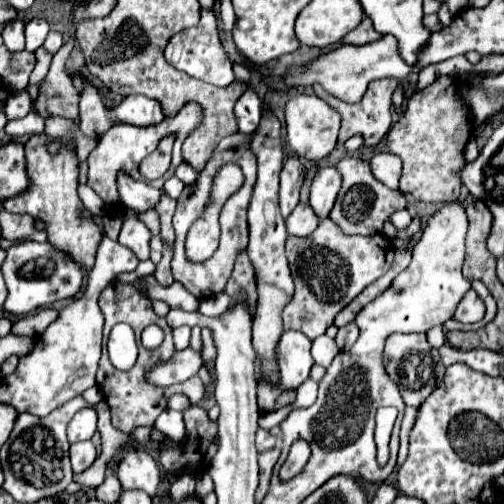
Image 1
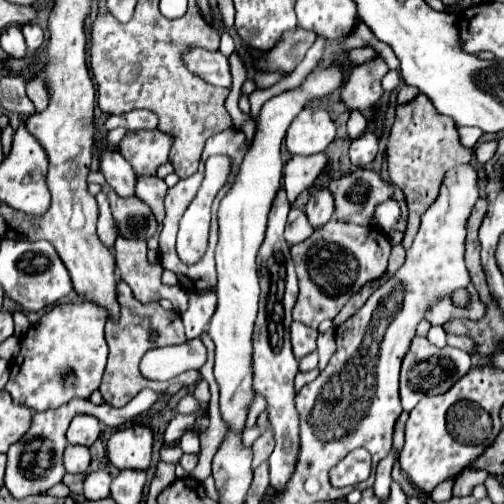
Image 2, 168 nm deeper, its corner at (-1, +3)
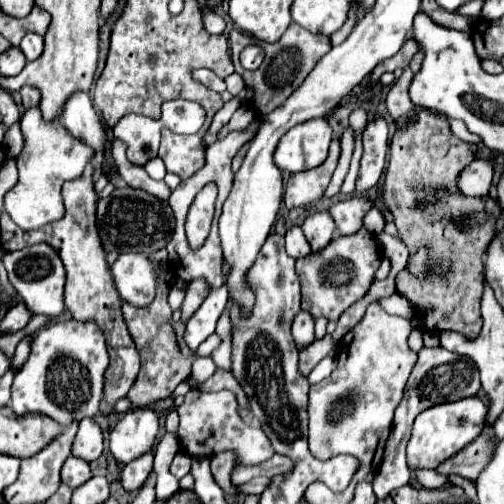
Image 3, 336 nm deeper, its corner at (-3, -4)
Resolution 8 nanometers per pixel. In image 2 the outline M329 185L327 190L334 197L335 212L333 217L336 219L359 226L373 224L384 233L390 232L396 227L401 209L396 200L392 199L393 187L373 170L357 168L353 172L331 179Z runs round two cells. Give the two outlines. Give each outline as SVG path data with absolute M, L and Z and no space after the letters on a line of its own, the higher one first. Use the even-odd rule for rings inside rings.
M367 168L335 177L329 185L335 204L333 217L359 226L371 225L377 205L393 197L392 185Z
M386 200L377 205L372 224L380 228L384 233L390 232L390 230L396 227L400 214L401 209L396 200Z

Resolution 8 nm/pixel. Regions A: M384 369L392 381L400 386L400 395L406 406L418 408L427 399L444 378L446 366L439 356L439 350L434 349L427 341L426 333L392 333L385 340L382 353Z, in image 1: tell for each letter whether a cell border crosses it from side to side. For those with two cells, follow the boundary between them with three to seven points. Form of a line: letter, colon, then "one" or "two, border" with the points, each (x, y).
A: one

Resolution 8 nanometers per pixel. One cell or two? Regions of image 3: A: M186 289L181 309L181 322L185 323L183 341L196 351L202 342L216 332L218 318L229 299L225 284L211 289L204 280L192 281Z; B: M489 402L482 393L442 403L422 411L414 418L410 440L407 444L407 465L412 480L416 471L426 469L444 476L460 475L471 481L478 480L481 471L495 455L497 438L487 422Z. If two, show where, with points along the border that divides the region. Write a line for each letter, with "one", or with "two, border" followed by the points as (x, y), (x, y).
A: two, border (210, 288), (203, 301), (187, 318), (186, 323)
B: two, border (489, 429), (443, 462), (435, 470)

